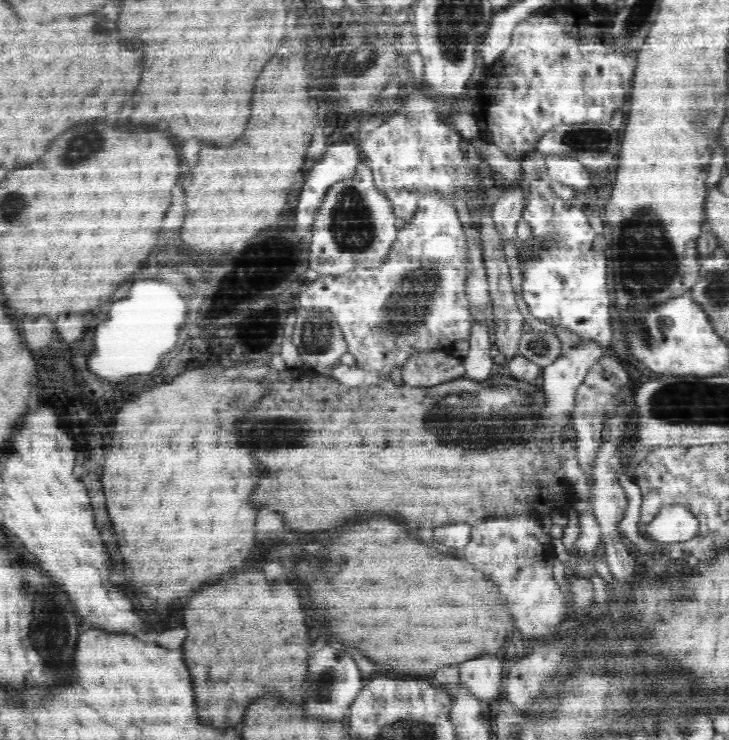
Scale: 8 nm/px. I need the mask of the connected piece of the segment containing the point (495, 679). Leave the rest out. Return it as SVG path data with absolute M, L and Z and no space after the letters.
M484 656L460 664L457 688L463 688L476 700L487 705L488 710L505 697L506 672L496 656Z

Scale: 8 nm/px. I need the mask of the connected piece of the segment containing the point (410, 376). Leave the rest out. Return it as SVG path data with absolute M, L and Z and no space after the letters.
M424 347L412 351L404 360L402 379L411 386L434 385L464 376L463 360L446 349Z

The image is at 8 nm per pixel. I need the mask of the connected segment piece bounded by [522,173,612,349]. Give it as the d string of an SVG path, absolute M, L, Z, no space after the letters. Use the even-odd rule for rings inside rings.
M546 173L531 176L529 181L528 199L523 210L524 219L536 232L560 226L566 234L566 240L558 248L554 248L554 252L544 254L540 262L535 262L534 266L527 270L528 276L522 284L524 300L536 318L550 325L562 323L578 336L598 339L609 349L612 325L610 296L606 282L608 274L604 252L592 248L596 232L592 230L582 208L574 206L570 200L556 196L556 192L550 186L551 179Z

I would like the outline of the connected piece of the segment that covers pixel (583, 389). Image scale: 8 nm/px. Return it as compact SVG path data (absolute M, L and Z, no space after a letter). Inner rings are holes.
M608 352L604 354L603 357L598 360L598 363L588 372L588 375L585 377L584 382L582 382L582 385L576 392L575 408L572 410L572 423L575 425L577 448L579 452L577 461L579 462L582 469L588 472L588 482L591 460L594 458L596 449L598 446L600 446L600 442L602 442L602 421L605 417L605 411L609 406L617 403L615 397L617 396L617 393L620 391L620 389L624 388L625 384L627 383L628 375L626 373L626 370L624 370L618 358L611 352Z

